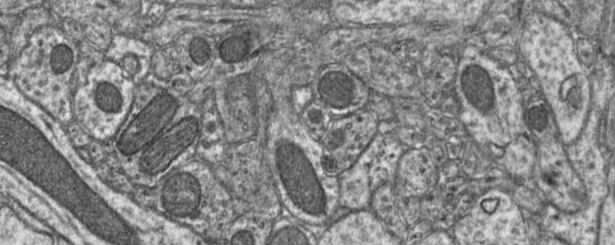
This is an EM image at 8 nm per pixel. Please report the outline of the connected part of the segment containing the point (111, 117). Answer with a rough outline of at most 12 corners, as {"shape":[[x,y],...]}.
{"shape":[[109,59],[72,95],[75,120],[98,142],[125,121],[136,84]]}

